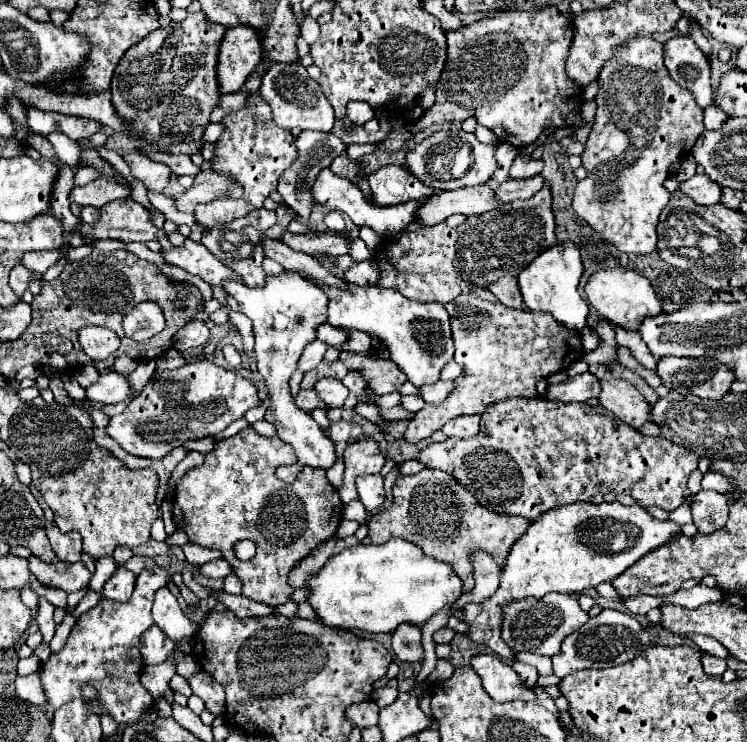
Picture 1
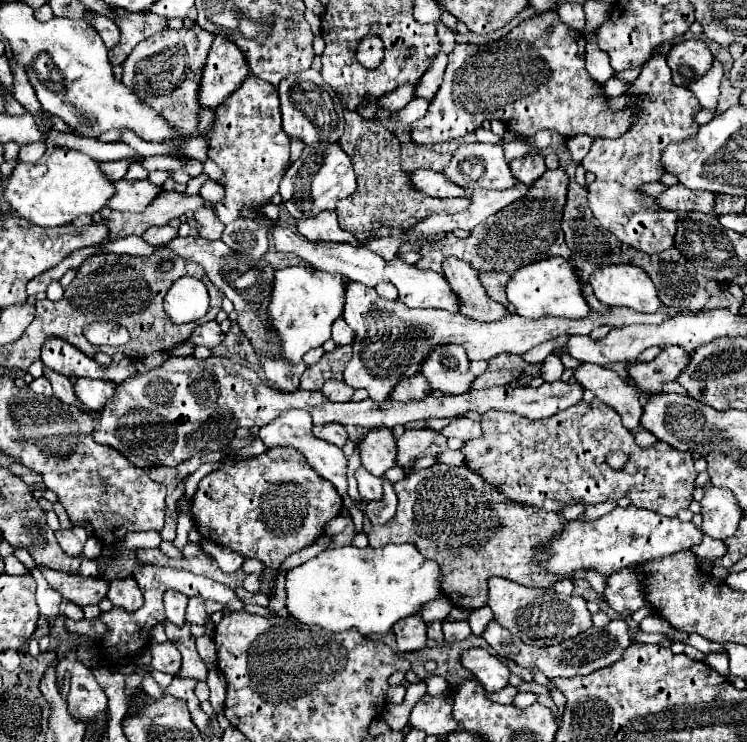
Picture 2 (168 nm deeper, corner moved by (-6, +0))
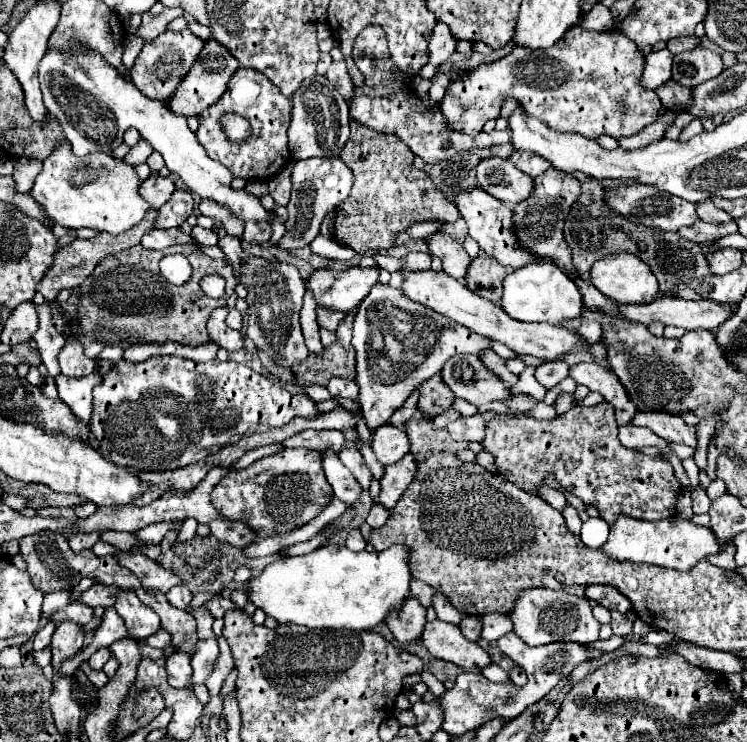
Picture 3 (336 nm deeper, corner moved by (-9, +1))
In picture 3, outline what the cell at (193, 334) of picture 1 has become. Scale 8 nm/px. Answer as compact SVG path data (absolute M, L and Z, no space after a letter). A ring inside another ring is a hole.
M233 293L227 299L225 307L217 307L213 309L209 321L207 321L207 333L211 337L211 343L227 349L227 351L237 351L243 347L243 333L241 331L233 331L225 325L225 317L229 315L229 311L235 307L237 296Z

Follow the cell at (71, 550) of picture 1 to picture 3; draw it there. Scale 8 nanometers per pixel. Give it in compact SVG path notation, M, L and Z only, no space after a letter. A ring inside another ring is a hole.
M73 533L69 539L69 547L79 553L81 549L91 549L99 541L99 533Z

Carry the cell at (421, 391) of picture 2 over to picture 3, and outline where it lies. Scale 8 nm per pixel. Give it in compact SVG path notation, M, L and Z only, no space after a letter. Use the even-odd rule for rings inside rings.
M435 375L427 381L423 381L423 385L419 385L417 389L419 389L419 403L417 405L425 413L441 413L441 409L449 407L455 399L451 389L443 383L441 375Z

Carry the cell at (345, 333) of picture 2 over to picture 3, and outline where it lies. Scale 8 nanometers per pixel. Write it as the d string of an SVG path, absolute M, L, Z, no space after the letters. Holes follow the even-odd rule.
M321 309L319 315L317 315L319 325L329 329L329 331L337 331L337 327L339 327L339 323L343 319L345 319L345 313L341 313L341 311L327 311L327 313L323 313L323 309Z

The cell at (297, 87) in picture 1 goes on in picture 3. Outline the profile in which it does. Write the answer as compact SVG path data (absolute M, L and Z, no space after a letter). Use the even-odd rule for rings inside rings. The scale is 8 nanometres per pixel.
M315 75L313 79L303 81L303 85L293 93L291 101L293 113L287 129L291 157L339 157L345 141L349 139L349 105L329 83L329 79Z

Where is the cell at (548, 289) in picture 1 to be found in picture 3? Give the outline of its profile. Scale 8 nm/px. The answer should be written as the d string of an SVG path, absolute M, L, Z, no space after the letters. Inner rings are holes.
M545 261L529 263L505 277L501 307L517 321L547 321L551 325L559 325L563 319L575 319L581 315L583 299L571 277L551 261Z

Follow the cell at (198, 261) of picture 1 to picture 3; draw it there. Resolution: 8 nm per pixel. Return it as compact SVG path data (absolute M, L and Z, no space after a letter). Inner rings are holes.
M221 237L217 243L229 265L233 265L235 279L247 287L247 311L249 311L249 323L245 335L255 343L257 349L267 353L277 365L291 369L295 363L305 361L309 355L309 349L305 347L301 325L299 325L299 311L303 305L305 295L305 283L297 271L295 265L281 263L281 261L269 261L263 257L251 257L247 261L247 251L241 247L239 237Z

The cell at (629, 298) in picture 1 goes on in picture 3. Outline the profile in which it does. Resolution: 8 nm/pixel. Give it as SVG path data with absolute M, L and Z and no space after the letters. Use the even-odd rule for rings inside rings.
M615 253L609 255L601 261L595 261L589 273L589 281L611 301L615 303L651 303L659 289L657 289L657 279L651 273L651 269L635 255L631 253Z

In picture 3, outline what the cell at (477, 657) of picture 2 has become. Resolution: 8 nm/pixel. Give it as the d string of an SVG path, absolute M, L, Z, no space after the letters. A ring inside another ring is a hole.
M431 621L425 625L421 641L433 657L455 663L467 671L481 671L493 663L491 655L477 643L465 639L457 625L445 621Z

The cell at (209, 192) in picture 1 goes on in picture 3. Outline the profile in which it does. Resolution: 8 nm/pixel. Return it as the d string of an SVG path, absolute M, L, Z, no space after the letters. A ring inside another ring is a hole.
M153 209L153 213L147 213L147 217L145 217L139 225L135 225L135 229L129 229L127 233L119 233L119 235L99 233L99 235L93 237L93 239L75 239L73 243L65 245L63 249L59 249L59 251L55 253L55 261L53 261L51 269L47 271L47 275L39 281L37 291L39 291L47 301L53 301L61 289L75 289L75 287L79 287L79 285L83 283L83 279L93 273L95 265L97 265L103 257L115 255L115 253L119 253L119 251L123 251L123 249L129 249L129 247L137 245L147 231L155 229L157 215L159 215L159 213Z

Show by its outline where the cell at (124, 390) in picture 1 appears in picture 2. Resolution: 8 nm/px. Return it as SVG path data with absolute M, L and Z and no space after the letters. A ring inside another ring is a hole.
M76 378L74 382L74 394L76 398L86 406L86 410L98 412L100 406L104 406L106 398L112 396L116 384L106 380L90 380L90 378Z

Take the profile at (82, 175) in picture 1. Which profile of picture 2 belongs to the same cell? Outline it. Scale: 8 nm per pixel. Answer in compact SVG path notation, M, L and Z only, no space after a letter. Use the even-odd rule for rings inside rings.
M118 160L118 162L106 162L102 166L104 166L104 174L108 174L108 178L112 178L116 182L126 176L130 164L132 164L132 160Z

